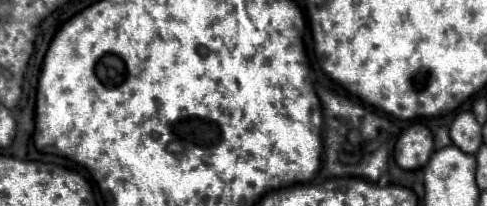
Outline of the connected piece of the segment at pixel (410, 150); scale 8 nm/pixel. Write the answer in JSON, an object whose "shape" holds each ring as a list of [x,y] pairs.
{"shape":[[[412,124],[404,130],[394,146],[396,164],[404,170],[422,168],[432,154],[432,132],[424,124]]]}

